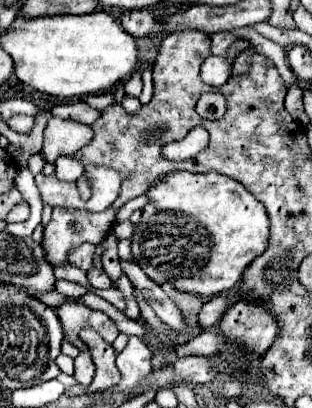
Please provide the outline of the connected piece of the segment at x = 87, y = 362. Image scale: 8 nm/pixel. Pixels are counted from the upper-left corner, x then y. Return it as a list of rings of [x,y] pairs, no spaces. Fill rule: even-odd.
[[[80,350],[80,354],[76,356],[76,374],[74,378],[82,384],[82,386],[90,386],[92,380],[88,380],[88,376],[94,376],[94,362],[88,350]]]

